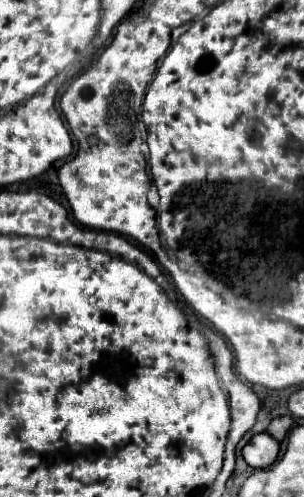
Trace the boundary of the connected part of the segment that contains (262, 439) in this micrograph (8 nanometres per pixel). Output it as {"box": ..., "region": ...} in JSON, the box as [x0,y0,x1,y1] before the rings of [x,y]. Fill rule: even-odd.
{"box":[242,432,278,468],"region":[[[268,432],[256,434],[242,448],[242,454],[252,468],[268,468],[278,458],[278,440],[274,440]]]}

